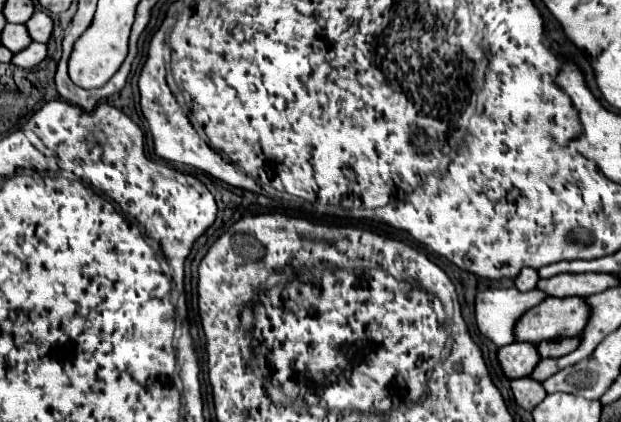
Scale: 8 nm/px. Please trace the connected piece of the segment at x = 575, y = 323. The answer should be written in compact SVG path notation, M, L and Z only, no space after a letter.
M547 297L529 309L513 327L517 343L555 341L563 337L577 337L589 317L589 307L581 297L555 299Z

